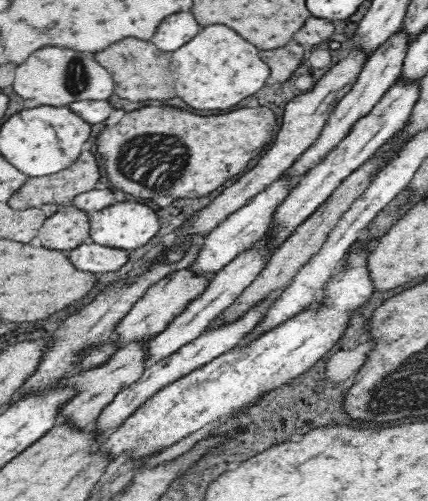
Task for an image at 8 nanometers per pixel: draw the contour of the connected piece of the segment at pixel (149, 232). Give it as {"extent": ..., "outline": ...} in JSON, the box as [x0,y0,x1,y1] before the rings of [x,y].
{"extent":[88,200,160,251],"outline":[[[124,200],[116,202],[100,212],[88,214],[90,241],[108,248],[131,251],[150,242],[160,228],[158,215],[142,202]]]}

